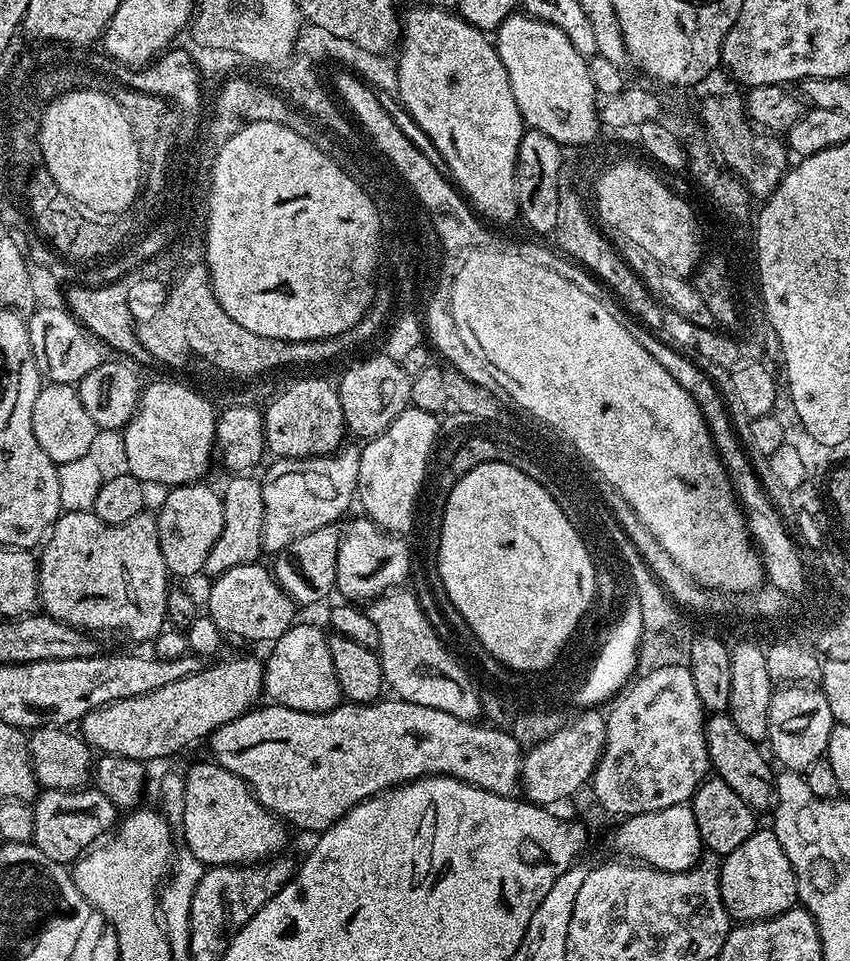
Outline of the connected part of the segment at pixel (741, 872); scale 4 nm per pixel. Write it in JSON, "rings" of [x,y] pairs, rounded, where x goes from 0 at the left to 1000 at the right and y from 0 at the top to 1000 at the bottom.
{"rings":[[[907,864],[886,866],[868,884],[851,892],[847,901],[847,929],[858,954],[866,959],[905,957],[929,947],[936,940],[936,911],[915,876],[913,867]]]}

